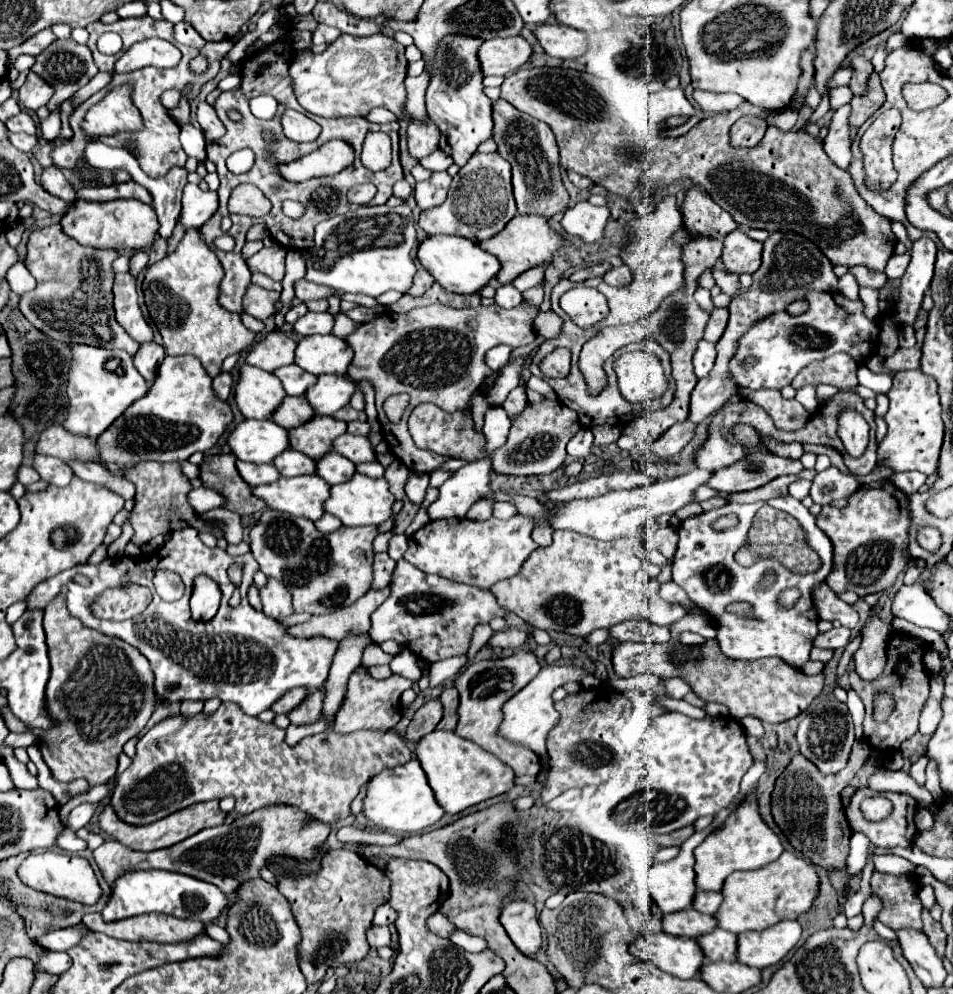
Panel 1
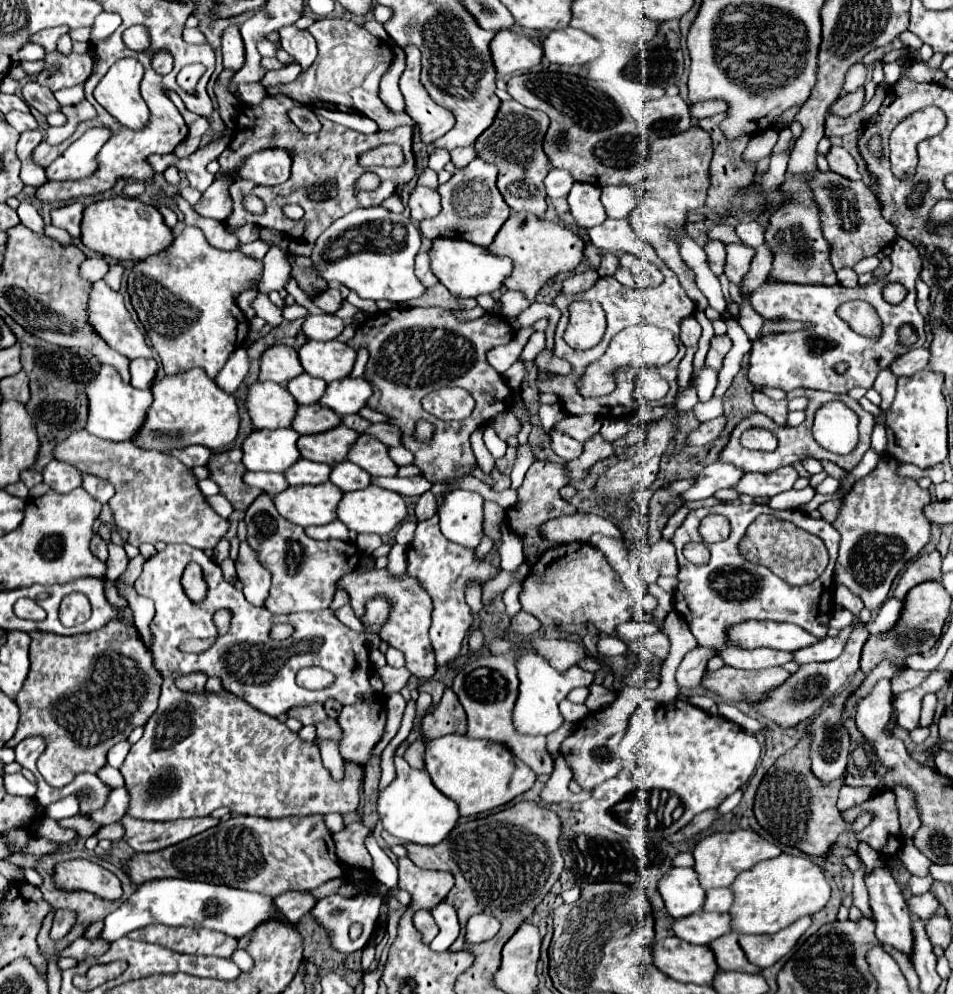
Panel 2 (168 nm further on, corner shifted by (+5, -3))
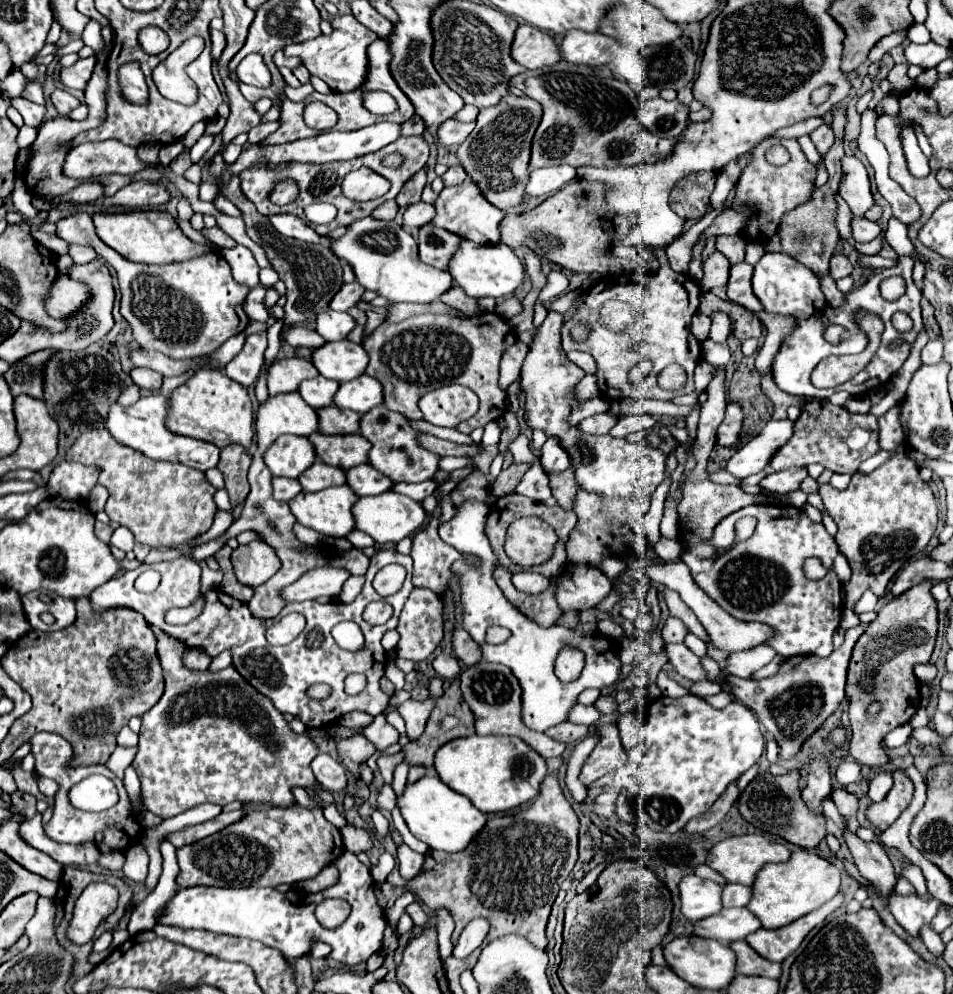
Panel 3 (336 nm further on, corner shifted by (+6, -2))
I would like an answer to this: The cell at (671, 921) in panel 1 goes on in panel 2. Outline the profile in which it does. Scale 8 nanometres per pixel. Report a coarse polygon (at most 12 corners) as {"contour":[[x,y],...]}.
{"contour":[[693,913],[675,919],[679,939],[707,945],[729,933],[727,913]]}

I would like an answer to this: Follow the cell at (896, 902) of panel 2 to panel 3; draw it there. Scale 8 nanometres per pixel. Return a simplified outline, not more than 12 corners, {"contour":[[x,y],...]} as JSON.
{"contour":[[844,830],[848,850],[864,878],[884,898],[896,886],[882,844]]}

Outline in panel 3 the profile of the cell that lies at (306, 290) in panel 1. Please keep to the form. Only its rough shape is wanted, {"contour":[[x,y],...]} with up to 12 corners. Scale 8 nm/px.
{"contour":[[344,284],[330,308],[348,312],[362,300],[364,286]]}

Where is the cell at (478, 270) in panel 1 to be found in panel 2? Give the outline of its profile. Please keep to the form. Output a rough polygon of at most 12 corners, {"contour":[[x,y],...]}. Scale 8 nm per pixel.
{"contour":[[433,241],[431,271],[457,297],[493,293],[511,259]]}

